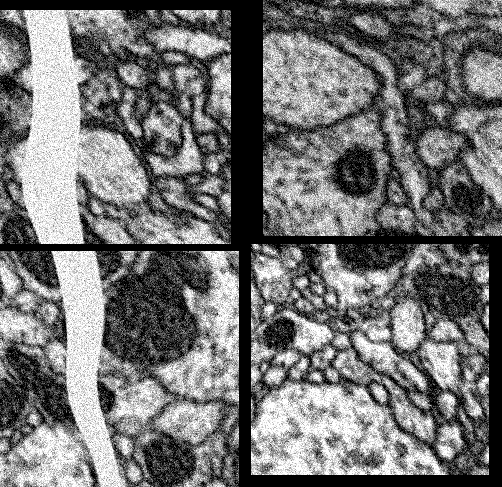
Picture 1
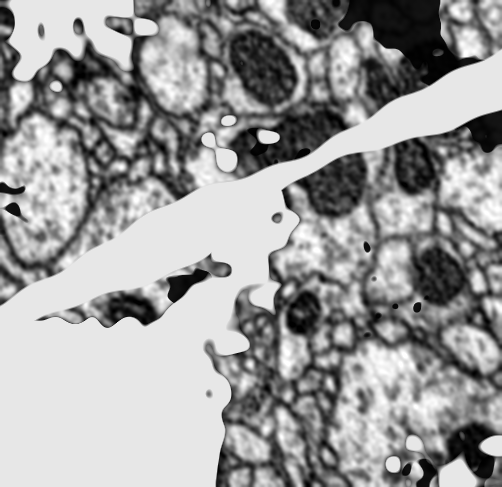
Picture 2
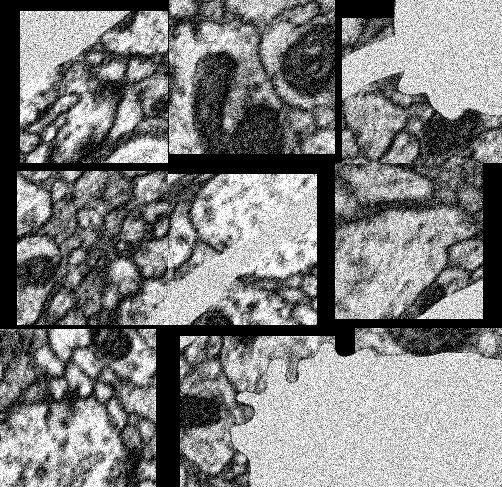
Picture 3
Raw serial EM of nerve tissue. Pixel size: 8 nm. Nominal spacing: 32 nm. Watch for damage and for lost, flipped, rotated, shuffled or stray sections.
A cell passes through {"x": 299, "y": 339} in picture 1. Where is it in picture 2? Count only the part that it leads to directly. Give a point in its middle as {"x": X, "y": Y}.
{"x": 308, "y": 308}

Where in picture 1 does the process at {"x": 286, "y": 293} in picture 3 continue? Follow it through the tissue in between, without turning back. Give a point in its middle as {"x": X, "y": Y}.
{"x": 214, "y": 162}

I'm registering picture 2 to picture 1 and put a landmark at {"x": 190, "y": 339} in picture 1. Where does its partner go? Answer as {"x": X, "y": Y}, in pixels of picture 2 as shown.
{"x": 328, "y": 207}

